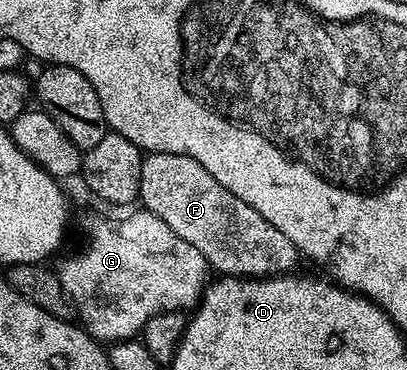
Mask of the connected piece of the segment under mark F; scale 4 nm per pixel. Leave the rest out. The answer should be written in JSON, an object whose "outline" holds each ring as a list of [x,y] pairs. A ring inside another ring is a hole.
{"outline":[[[152,152],[143,159],[140,170],[140,190],[138,200],[145,211],[151,212],[160,222],[168,222],[188,246],[196,246],[200,254],[206,259],[215,273],[226,276],[244,276],[247,278],[270,278],[283,270],[290,270],[297,260],[300,260],[300,253],[272,222],[268,222],[248,202],[242,202],[232,194],[232,190],[224,190],[200,162],[196,162],[187,156],[180,154],[168,154],[167,152]]]}

